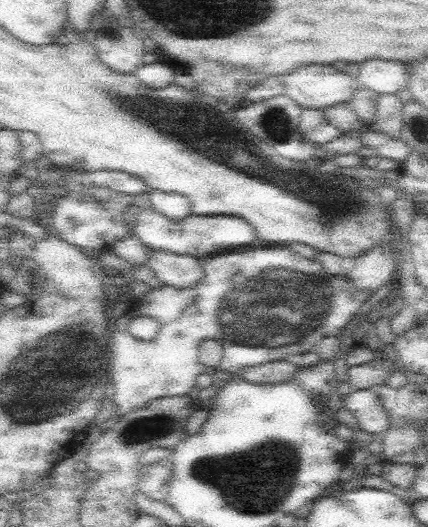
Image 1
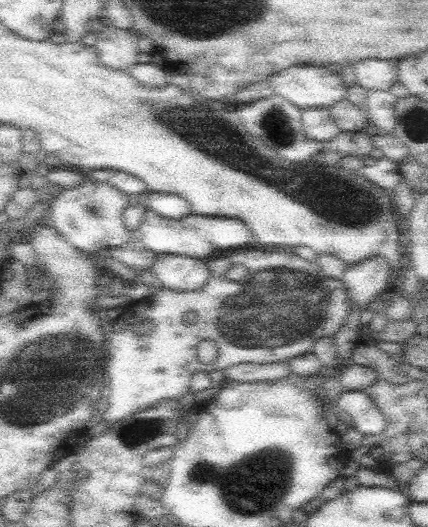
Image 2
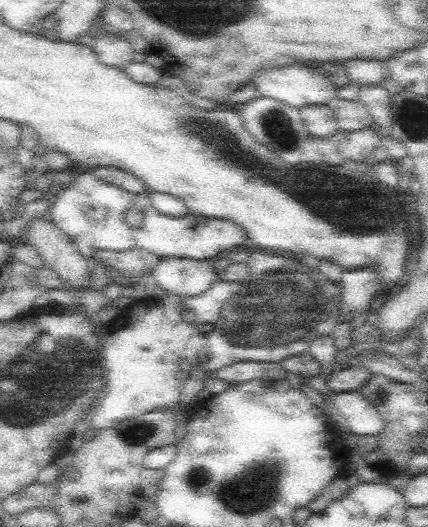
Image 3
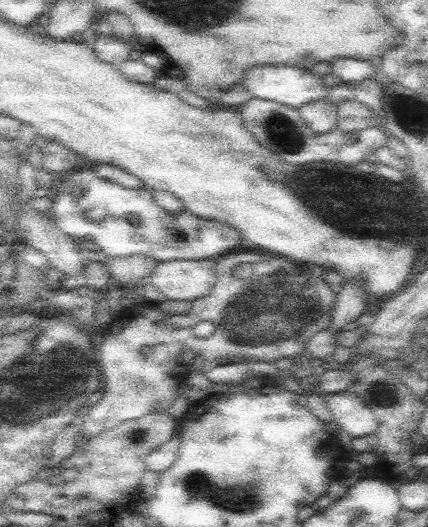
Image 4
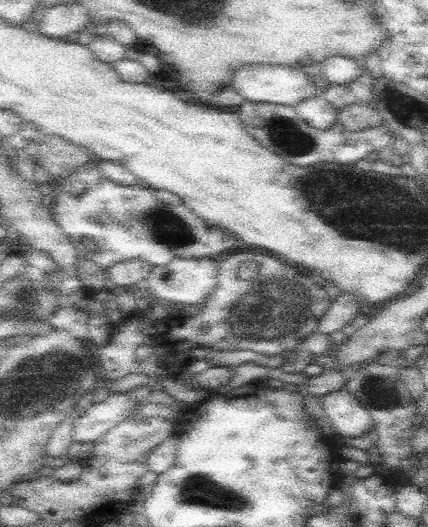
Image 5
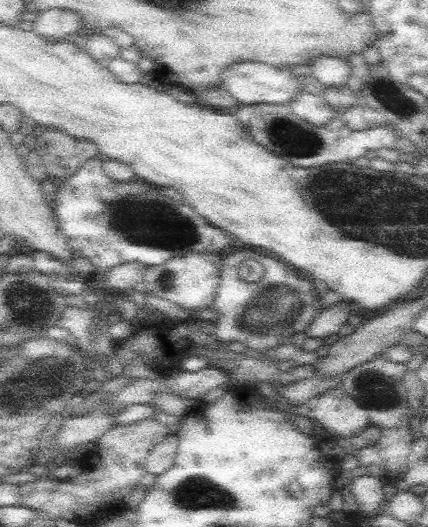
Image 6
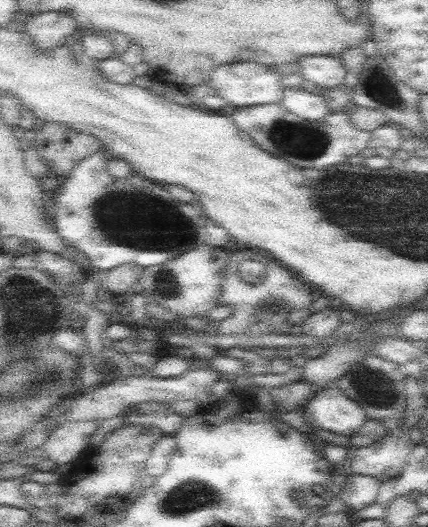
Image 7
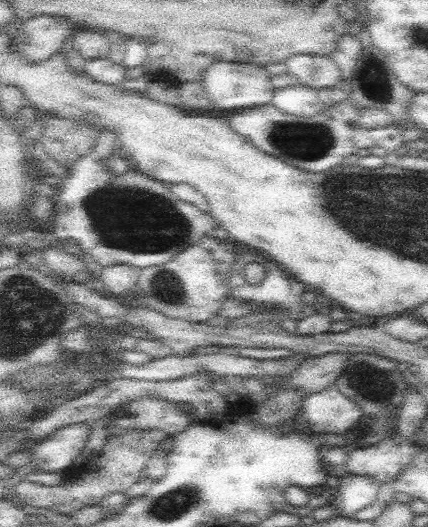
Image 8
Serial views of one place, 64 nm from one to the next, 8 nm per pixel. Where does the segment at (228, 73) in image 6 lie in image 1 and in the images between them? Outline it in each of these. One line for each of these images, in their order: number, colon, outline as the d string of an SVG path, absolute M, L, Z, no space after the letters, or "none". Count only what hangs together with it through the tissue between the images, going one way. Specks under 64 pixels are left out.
1: M311 64L295 68L289 74L281 74L281 86L283 94L299 104L301 110L325 110L335 104L349 102L361 82L337 72L333 66Z
2: M315 66L285 68L281 72L275 72L275 74L267 76L261 82L269 84L269 88L273 90L273 96L283 96L287 102L295 104L299 110L305 110L305 108L331 108L333 104L343 100L345 94L347 94L347 84L341 82L339 74L335 74L329 68L315 68Z
3: M301 66L265 68L265 70L259 70L249 84L257 88L261 98L275 98L297 110L311 106L311 104L327 104L337 94L337 88L329 82L329 74L319 68L301 68Z
4: M253 66L247 70L241 80L243 88L251 92L251 98L255 100L271 100L275 104L285 104L291 108L301 108L303 104L309 104L313 100L323 100L329 96L329 88L321 84L321 76L315 76L303 68L289 68L289 66Z
5: M245 64L241 68L235 68L235 74L231 78L231 88L243 96L245 102L255 104L285 104L285 106L297 106L307 96L315 96L315 84L309 76L305 76L303 68L285 68L285 66L271 66L271 64Z

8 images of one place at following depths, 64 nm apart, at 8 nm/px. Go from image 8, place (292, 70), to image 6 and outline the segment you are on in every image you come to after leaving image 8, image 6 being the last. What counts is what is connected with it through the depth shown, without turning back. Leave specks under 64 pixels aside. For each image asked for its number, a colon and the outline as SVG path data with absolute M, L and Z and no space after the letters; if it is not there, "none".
6: M319 56L305 64L309 70L301 70L303 74L313 76L317 82L321 82L327 88L339 88L349 80L351 66L343 58L331 58L331 56Z
7: M303 56L301 60L293 62L289 70L295 70L307 84L315 84L321 90L333 90L345 80L341 60L331 56Z

